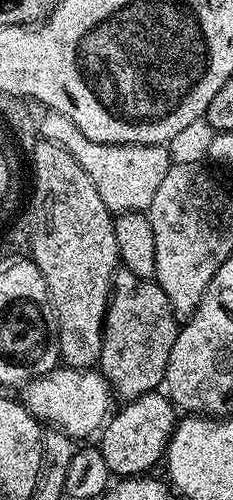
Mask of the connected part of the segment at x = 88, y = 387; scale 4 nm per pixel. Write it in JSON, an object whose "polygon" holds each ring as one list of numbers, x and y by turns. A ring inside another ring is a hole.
{"polygon":[[61,368,45,372,40,378,32,378,19,391,19,401,36,417,37,422,61,430,74,440,88,440,99,431,113,413,114,391,99,369],[84,438,84,439,80,439]]}

